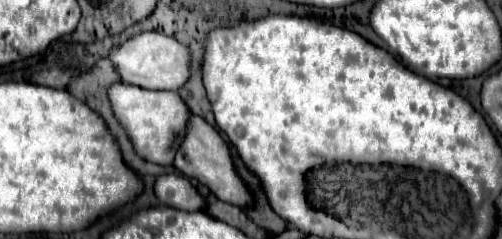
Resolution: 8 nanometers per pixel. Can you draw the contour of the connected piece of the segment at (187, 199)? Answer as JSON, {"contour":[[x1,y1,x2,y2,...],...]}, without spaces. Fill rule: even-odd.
{"contour":[[162,174,154,182,154,192,160,204,174,206,180,210,202,210,204,200,190,184,188,178,178,174]]}

